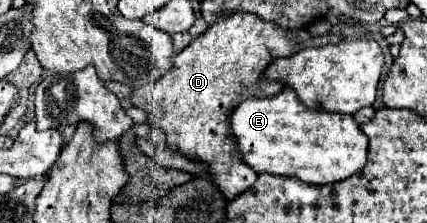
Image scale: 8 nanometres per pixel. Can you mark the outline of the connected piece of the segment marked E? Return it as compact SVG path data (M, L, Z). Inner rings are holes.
M286 86L272 98L246 98L232 112L232 132L238 140L244 162L258 174L268 172L274 176L296 176L308 184L334 184L346 180L366 166L368 138L360 132L360 126L352 116L322 112L322 108L308 108L298 100L298 94Z

